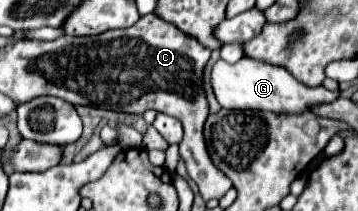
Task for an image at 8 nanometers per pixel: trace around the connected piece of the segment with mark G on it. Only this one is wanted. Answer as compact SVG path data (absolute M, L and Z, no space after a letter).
M241 58L235 64L227 64L217 60L211 70L211 88L215 92L217 102L229 110L271 110L283 114L299 114L309 110L313 104L319 102L333 102L339 98L341 90L327 90L323 86L303 86L297 82L285 68L265 64L251 58Z

